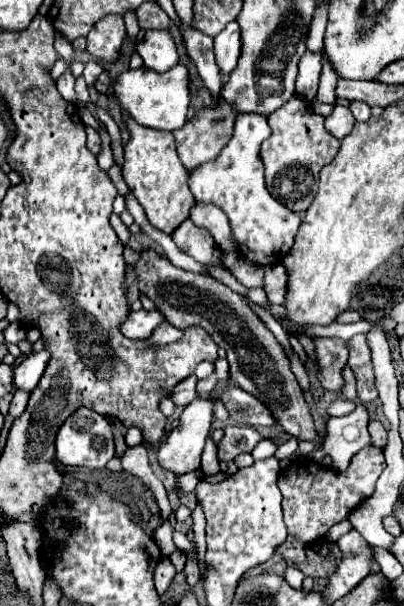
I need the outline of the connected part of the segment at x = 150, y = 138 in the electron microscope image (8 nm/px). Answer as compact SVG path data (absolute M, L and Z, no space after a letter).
M123 115L123 121L129 129L129 143L123 147L123 179L129 185L131 193L137 197L145 215L153 227L165 233L173 233L195 205L195 197L189 191L189 169L177 157L177 145L173 133L161 133L157 129L145 129L133 121L133 117Z

